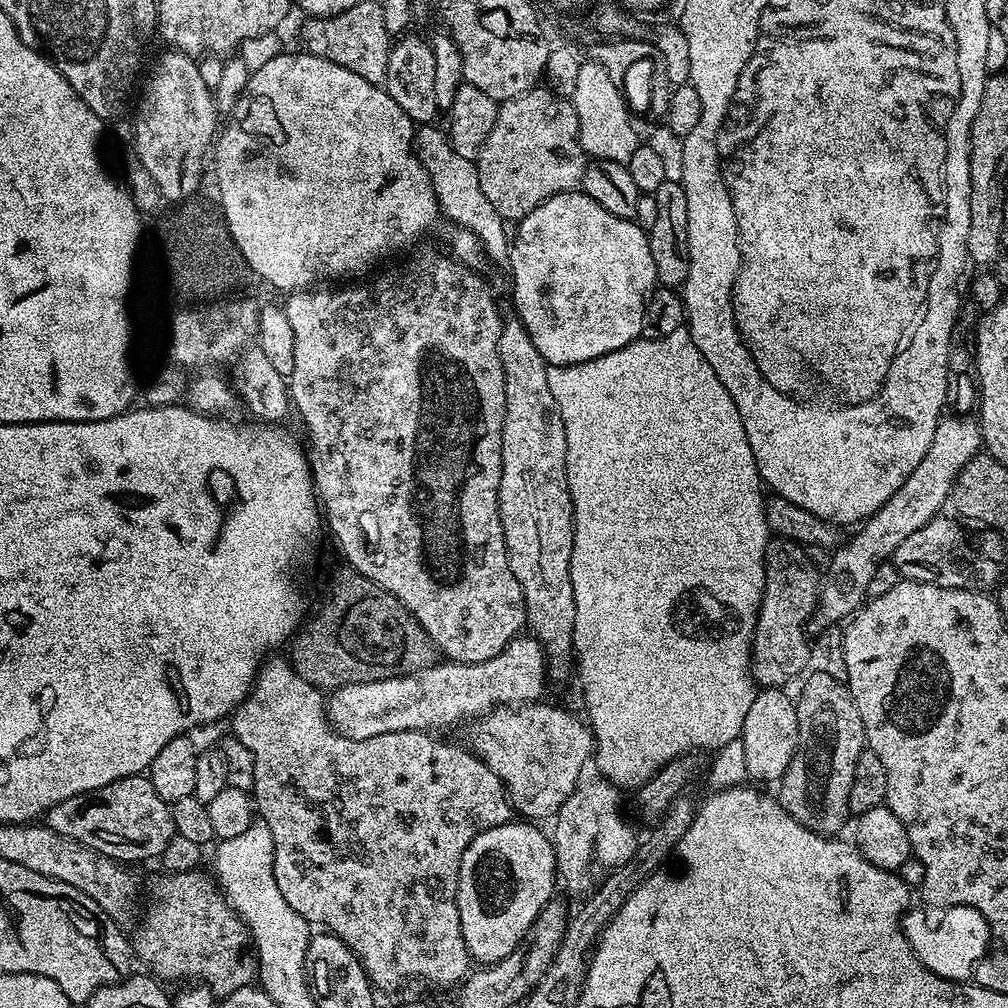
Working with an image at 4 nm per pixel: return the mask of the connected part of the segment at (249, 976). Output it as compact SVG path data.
M197 870L182 874L164 874L161 875L161 880L153 882L148 913L140 924L140 933L136 940L134 936L134 956L139 963L141 960L149 968L145 969L153 977L161 981L199 982L216 998L223 998L234 990L249 987L257 979L256 949L252 947L252 936L248 933L248 928L229 906L215 879L211 875L203 876L202 873L203 871Z

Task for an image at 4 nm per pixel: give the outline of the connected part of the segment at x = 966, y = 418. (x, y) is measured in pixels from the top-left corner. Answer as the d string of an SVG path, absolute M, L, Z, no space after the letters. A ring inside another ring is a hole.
M968 414L941 415L934 430L934 442L926 450L926 458L914 466L914 474L898 486L895 494L888 499L873 516L869 516L855 529L852 537L845 539L836 551L831 553L828 569L823 569L818 601L818 620L824 624L847 621L869 599L868 587L874 570L881 562L887 561L914 530L922 530L926 522L941 515L949 503L952 487L958 474L982 448L980 425Z

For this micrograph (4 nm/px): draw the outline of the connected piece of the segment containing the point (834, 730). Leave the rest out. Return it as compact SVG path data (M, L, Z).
M817 670L804 684L800 697L795 697L798 716L797 750L789 768L778 781L778 799L790 815L802 826L819 836L831 836L839 833L839 828L850 819L848 803L850 802L851 786L854 785L855 766L859 756L866 751L864 727L858 714L858 706L854 706L852 695L848 693L847 683L832 678L823 670Z

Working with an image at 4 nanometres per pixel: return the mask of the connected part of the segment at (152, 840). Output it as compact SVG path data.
M144 774L127 776L93 792L58 802L58 806L48 811L46 824L58 834L121 862L155 861L176 835L170 805L158 798L158 790L154 790L151 780Z

